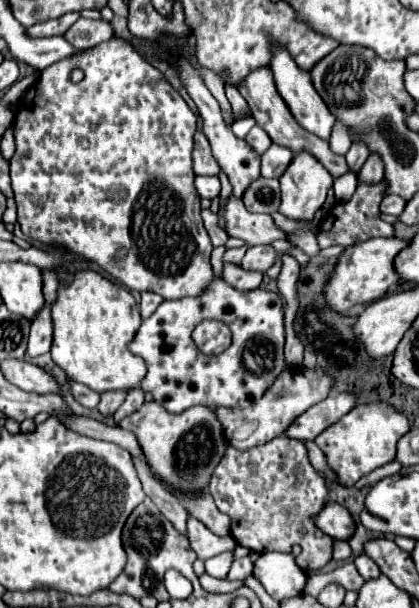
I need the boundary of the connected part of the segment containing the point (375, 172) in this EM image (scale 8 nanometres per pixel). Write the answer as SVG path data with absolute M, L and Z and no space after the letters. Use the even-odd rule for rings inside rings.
M374 153L366 159L364 167L358 173L358 183L366 183L366 185L376 185L376 181L382 181L384 177L384 165L380 161L380 157Z

